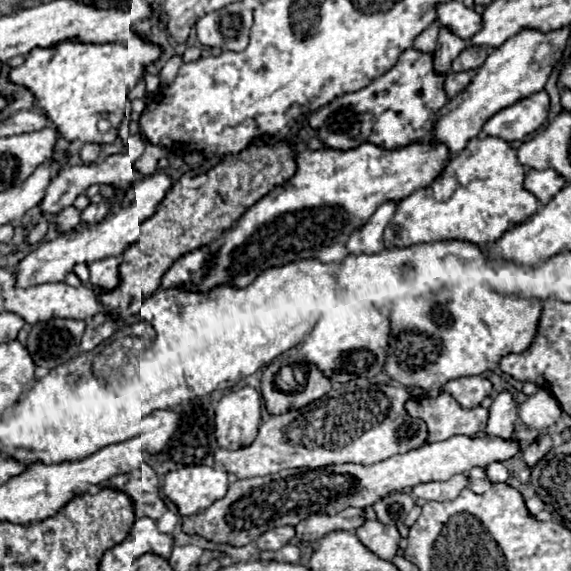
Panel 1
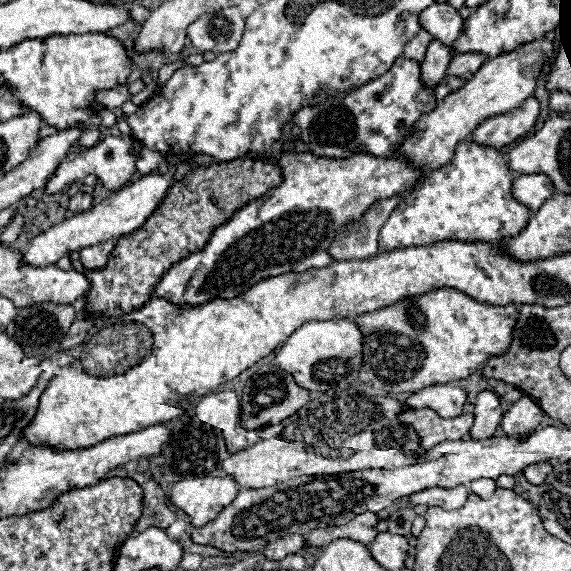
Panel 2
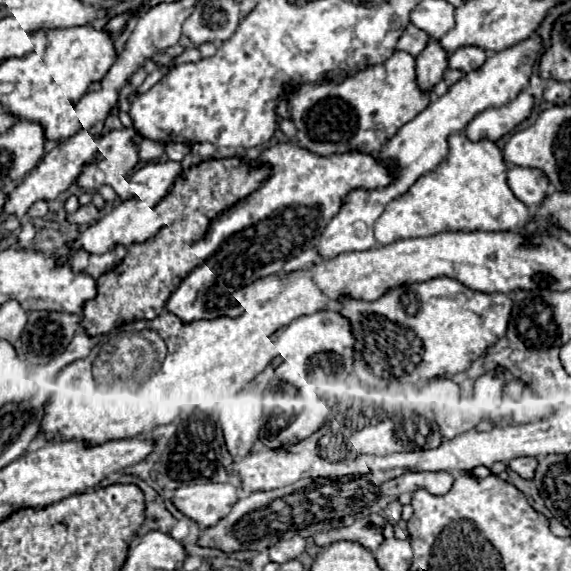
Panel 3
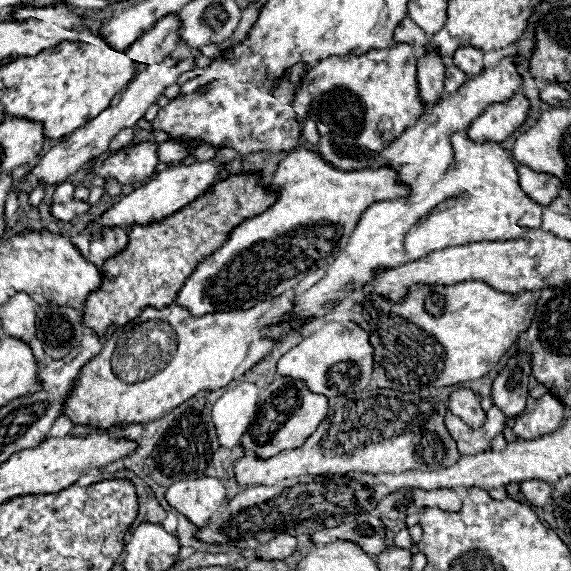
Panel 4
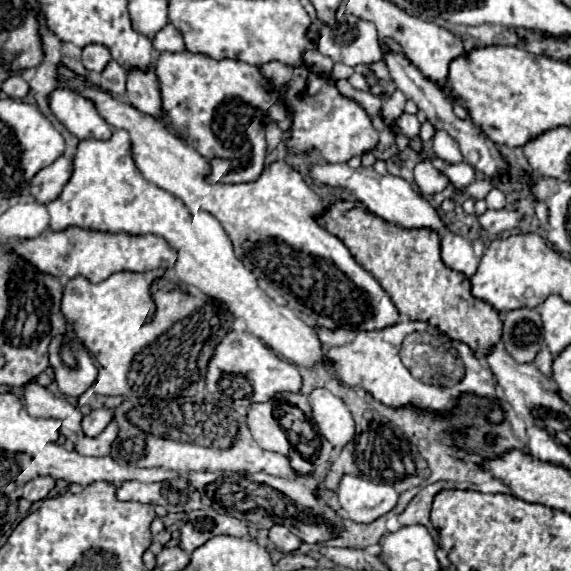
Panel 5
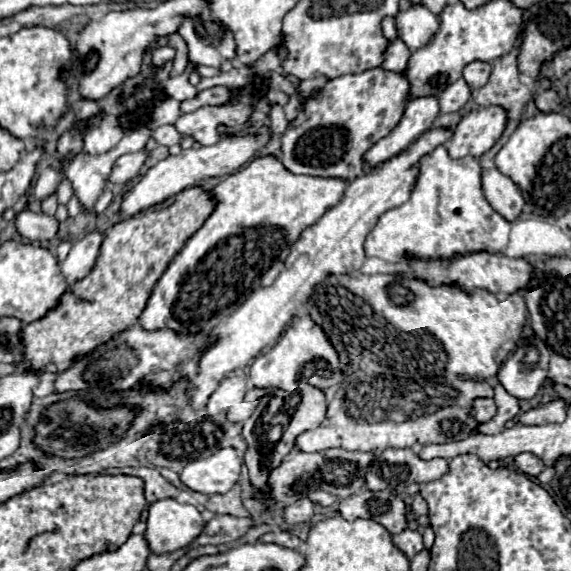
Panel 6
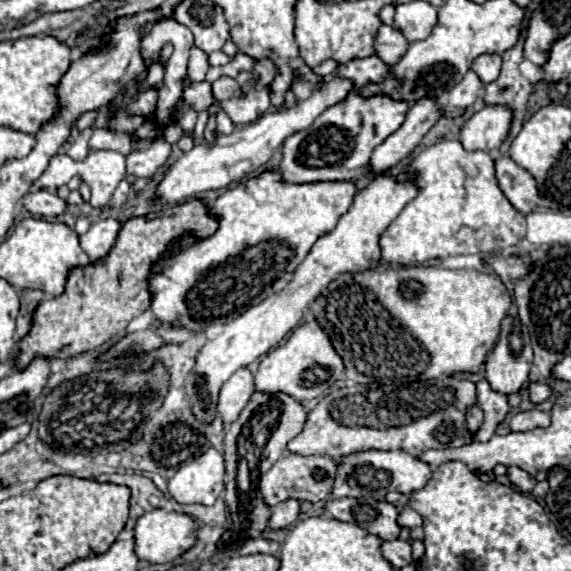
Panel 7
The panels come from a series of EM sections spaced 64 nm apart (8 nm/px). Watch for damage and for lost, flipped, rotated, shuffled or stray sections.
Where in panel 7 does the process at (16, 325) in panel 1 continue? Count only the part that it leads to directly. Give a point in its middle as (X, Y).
(0, 302)

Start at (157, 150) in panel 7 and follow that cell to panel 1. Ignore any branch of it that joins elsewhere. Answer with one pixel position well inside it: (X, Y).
(120, 171)

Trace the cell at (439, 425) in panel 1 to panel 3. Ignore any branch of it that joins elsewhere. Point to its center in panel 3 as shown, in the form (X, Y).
(452, 422)

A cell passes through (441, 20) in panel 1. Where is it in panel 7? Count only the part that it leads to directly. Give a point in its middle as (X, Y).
(415, 21)

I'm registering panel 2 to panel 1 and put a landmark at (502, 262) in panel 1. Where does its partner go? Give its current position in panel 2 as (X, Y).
(495, 264)

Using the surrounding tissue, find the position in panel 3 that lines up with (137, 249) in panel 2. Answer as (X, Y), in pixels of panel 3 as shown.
(148, 259)

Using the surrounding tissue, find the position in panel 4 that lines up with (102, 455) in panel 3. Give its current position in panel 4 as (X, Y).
(102, 449)

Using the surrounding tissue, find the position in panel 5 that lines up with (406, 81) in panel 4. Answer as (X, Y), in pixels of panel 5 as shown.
(165, 85)

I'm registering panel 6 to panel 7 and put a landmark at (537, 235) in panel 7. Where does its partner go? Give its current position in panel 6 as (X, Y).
(519, 242)

